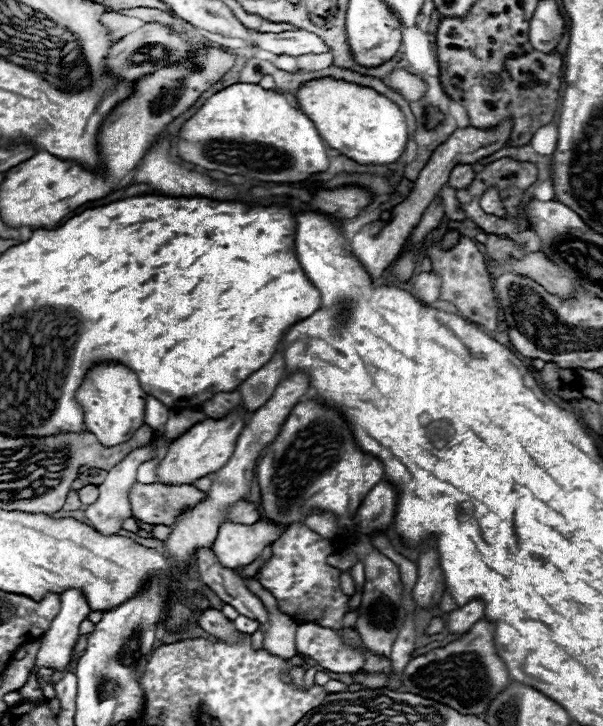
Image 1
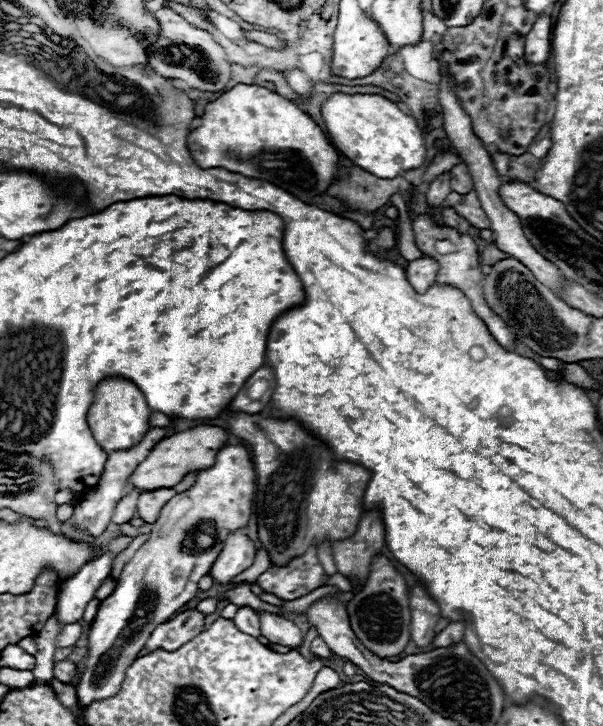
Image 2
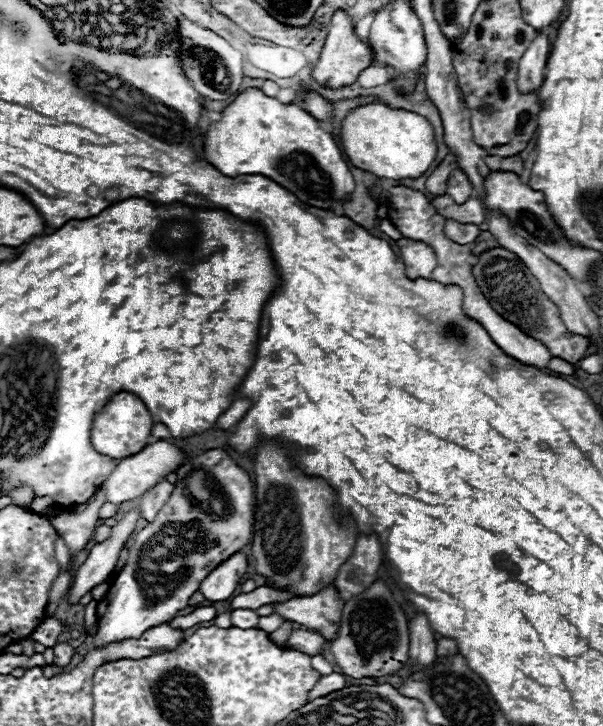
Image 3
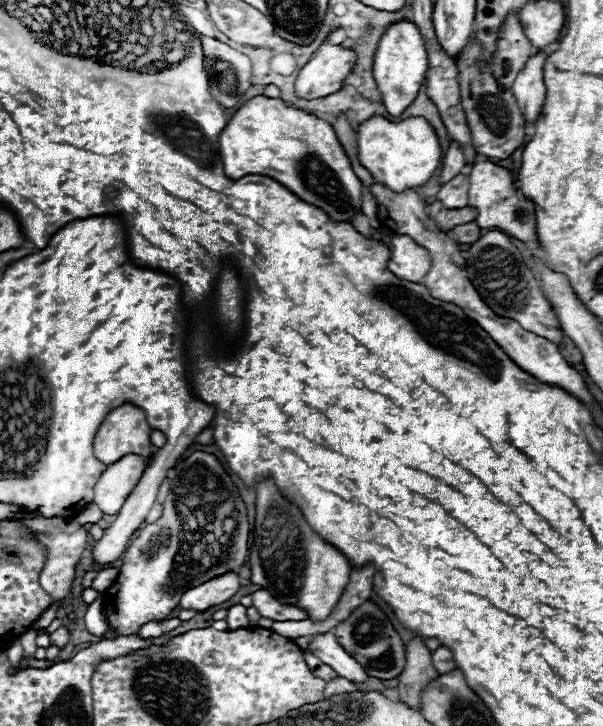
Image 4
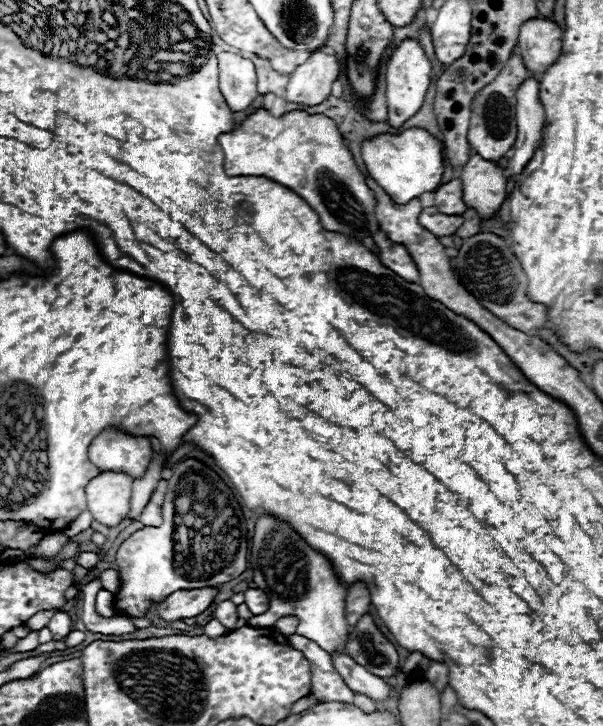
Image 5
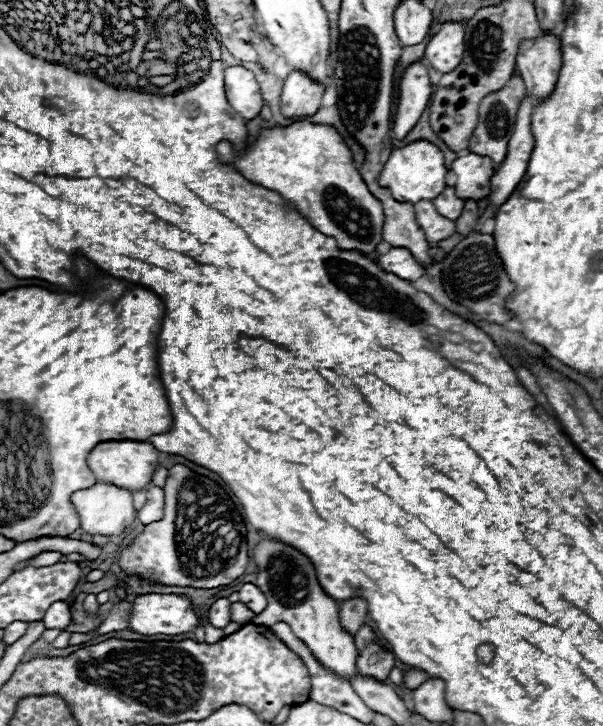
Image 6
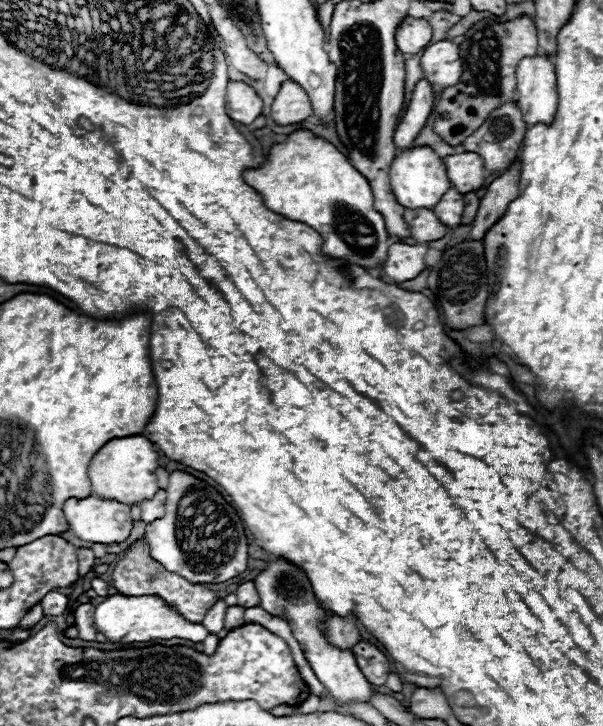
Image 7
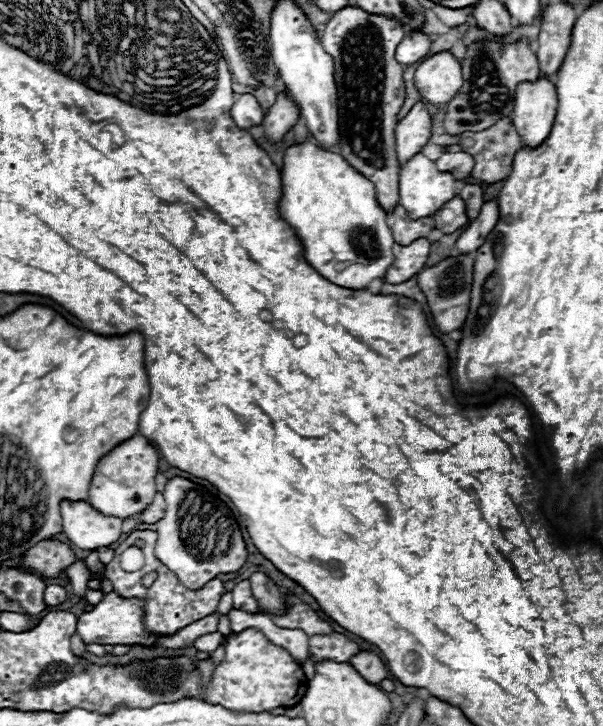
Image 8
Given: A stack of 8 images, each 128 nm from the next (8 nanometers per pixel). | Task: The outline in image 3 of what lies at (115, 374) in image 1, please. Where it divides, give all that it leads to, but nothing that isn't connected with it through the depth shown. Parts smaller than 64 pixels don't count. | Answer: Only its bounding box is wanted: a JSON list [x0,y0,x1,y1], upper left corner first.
[92,392,154,460]

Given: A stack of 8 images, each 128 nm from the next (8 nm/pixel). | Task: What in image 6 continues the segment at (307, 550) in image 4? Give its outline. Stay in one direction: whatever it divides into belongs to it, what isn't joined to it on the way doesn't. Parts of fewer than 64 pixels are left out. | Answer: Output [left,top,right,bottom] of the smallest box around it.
[252,538,358,682]

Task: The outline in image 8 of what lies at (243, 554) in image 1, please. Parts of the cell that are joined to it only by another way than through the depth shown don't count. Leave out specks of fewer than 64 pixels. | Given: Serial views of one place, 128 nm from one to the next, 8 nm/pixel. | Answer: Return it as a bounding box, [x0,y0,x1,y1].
[76,592,224,654]

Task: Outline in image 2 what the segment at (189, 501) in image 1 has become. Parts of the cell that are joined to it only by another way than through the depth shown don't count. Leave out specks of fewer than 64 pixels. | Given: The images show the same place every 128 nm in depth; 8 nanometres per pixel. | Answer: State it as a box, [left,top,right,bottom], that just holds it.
[138,488,176,522]

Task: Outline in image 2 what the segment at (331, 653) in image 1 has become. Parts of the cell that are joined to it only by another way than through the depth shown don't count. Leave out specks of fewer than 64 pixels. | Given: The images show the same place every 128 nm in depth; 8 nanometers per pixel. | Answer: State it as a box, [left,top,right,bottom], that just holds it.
[310,636,330,658]

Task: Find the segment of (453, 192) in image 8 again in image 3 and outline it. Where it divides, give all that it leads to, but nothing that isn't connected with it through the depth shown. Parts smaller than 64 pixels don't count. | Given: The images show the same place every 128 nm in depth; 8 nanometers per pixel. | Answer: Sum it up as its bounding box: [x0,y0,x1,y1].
[342,104,436,180]

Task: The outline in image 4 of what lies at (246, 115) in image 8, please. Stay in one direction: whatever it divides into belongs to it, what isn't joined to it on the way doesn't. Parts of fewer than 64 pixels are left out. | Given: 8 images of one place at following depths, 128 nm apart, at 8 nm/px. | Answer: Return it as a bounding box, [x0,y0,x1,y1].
[200,36,252,108]

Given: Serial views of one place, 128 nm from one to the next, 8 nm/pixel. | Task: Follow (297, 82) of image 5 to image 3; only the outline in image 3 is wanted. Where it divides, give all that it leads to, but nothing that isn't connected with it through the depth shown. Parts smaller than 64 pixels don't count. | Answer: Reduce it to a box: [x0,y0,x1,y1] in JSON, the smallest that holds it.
[312,10,372,88]

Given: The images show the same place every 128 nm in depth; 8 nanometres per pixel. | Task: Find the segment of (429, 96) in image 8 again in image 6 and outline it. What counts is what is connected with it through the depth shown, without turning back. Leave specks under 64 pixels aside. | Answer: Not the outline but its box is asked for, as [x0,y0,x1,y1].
[424,22,464,74]

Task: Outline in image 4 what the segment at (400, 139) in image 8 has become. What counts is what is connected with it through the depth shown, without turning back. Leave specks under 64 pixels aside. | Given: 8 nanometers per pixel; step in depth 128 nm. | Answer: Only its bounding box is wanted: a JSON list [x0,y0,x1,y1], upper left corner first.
[374,22,428,116]

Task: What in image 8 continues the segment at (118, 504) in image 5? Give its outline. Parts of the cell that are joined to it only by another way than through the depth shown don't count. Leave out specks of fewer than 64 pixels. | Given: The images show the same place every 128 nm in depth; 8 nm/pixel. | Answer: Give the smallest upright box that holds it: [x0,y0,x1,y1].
[62,500,122,550]

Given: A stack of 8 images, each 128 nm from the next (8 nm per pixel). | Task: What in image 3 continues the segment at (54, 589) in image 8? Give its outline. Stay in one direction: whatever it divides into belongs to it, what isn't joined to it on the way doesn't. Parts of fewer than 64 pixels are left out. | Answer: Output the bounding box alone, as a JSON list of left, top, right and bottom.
[54,642,74,668]

